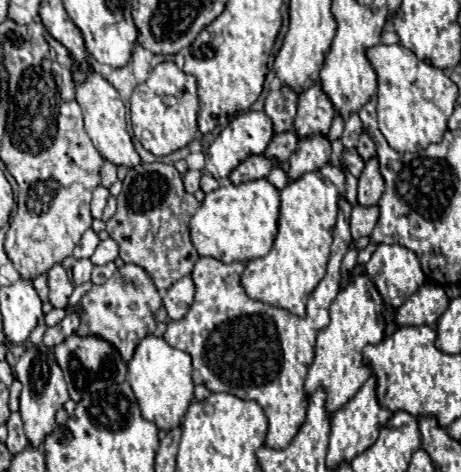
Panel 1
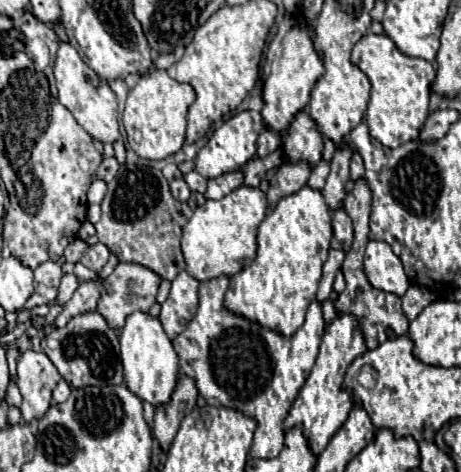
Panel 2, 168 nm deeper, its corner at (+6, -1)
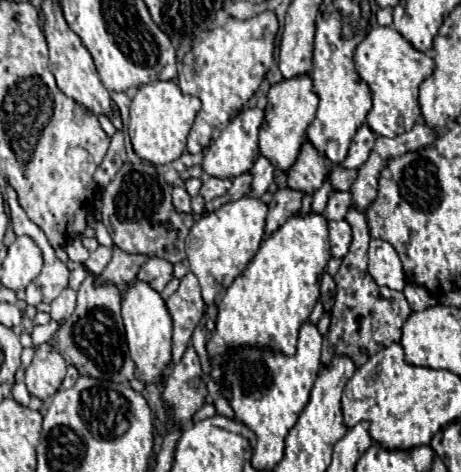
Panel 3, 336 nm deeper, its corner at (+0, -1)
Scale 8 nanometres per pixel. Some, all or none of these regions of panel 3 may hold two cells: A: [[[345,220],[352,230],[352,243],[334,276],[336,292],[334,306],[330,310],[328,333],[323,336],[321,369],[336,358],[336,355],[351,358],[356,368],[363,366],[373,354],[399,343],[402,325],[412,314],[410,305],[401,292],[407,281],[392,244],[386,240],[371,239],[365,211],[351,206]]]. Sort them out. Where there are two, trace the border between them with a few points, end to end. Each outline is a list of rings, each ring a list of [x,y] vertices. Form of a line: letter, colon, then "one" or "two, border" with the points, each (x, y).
A: two, border (371, 239), (366, 255), (367, 272), (379, 285), (385, 285), (400, 291)

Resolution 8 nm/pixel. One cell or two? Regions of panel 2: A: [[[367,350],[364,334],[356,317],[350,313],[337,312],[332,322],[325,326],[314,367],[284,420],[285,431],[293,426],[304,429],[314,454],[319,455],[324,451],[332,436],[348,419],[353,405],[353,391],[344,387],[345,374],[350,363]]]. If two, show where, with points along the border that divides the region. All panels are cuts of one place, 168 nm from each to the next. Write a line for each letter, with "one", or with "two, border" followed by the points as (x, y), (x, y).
A: one

